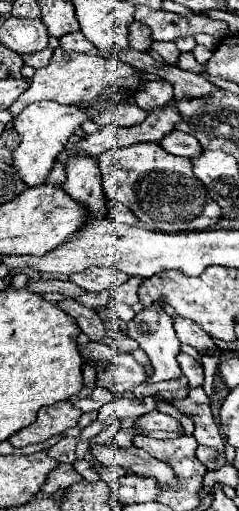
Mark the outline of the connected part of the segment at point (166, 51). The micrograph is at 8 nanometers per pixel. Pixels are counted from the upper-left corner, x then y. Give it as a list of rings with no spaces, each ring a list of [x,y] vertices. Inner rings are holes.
[[[156,41],[156,43],[152,43],[152,47],[162,55],[162,59],[164,61],[168,61],[170,65],[174,65],[176,61],[178,61],[178,57],[180,57],[180,51],[178,51],[178,47],[174,45],[174,43],[160,43],[160,41]]]

